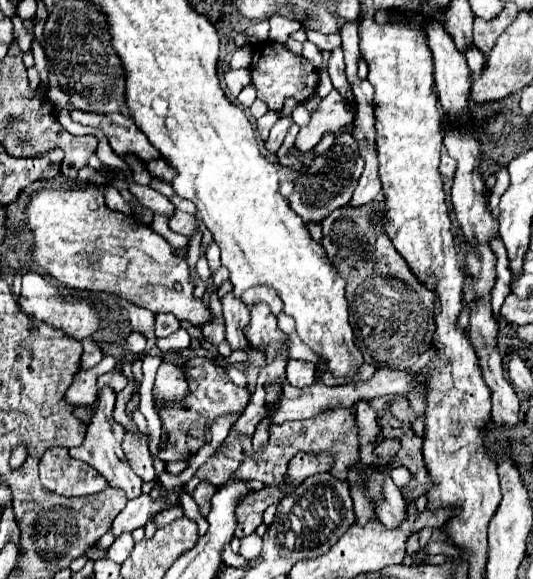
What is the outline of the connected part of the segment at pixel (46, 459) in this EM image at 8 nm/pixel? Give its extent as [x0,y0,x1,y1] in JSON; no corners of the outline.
[40,448,106,496]

